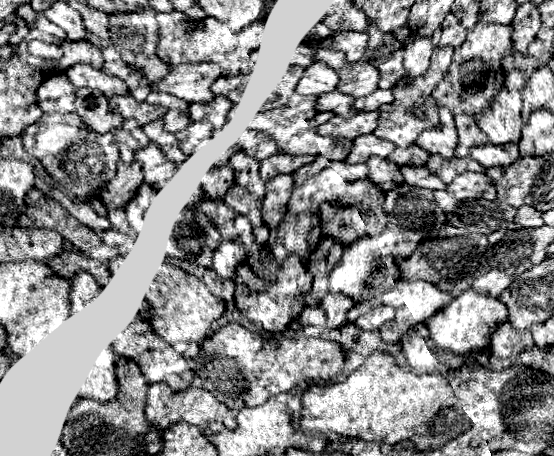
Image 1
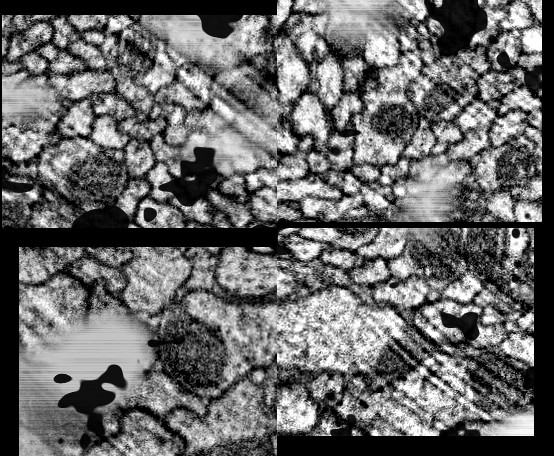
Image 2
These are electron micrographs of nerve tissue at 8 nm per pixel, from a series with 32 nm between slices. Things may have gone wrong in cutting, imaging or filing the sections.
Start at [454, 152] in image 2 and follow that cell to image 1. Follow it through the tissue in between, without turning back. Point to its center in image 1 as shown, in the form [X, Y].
[489, 156]

